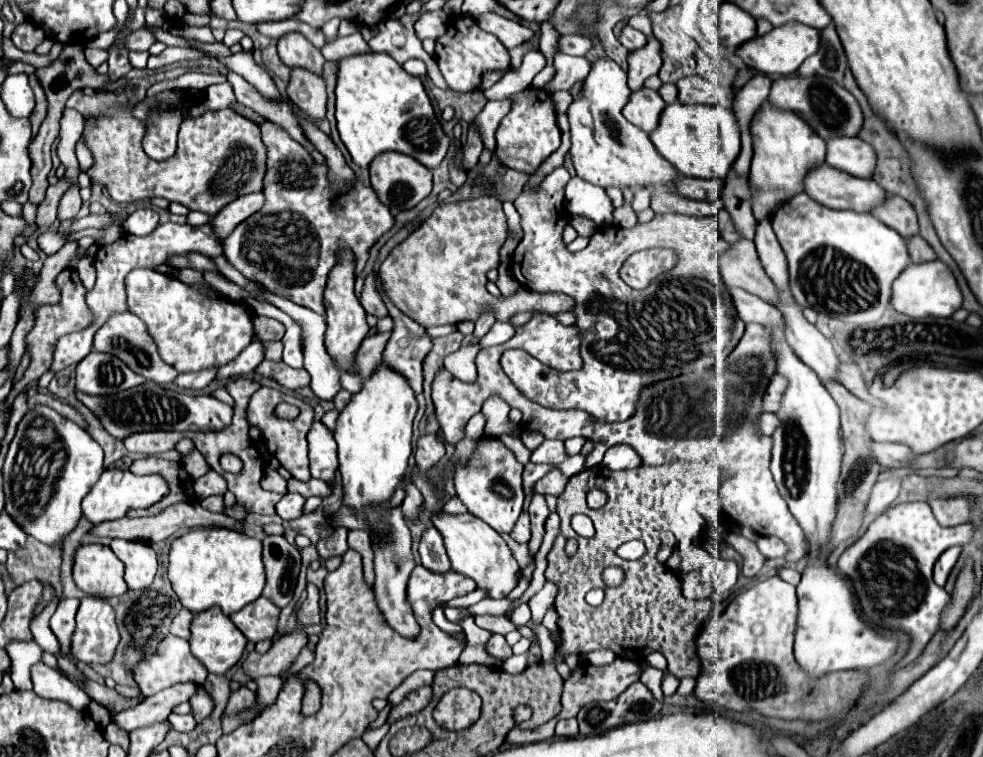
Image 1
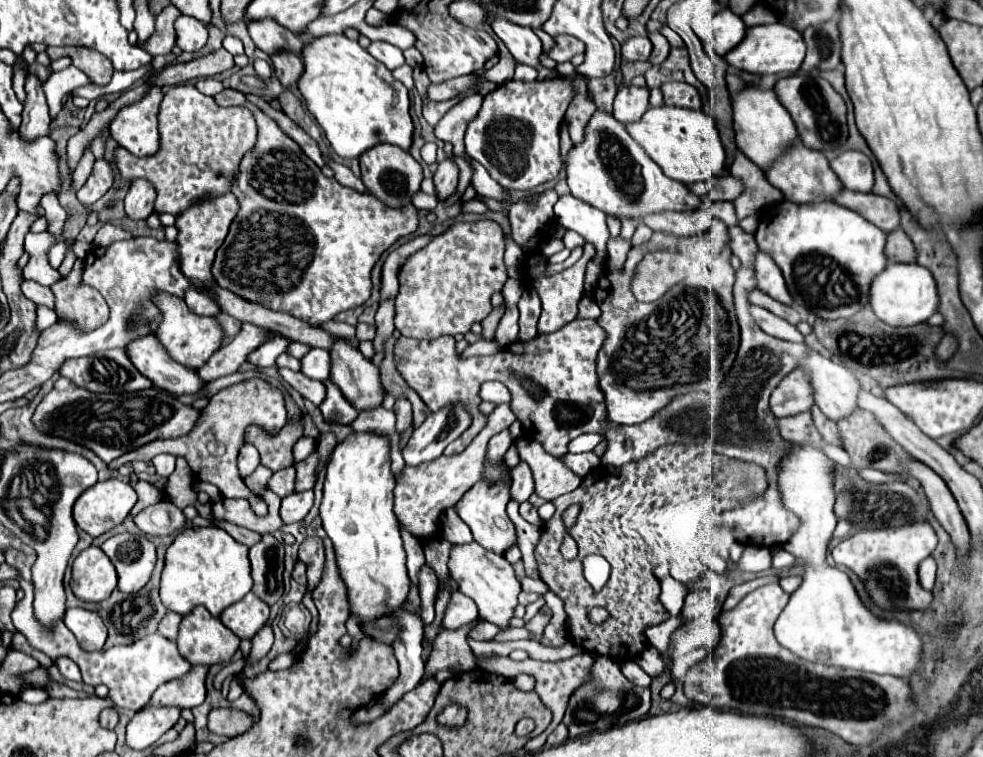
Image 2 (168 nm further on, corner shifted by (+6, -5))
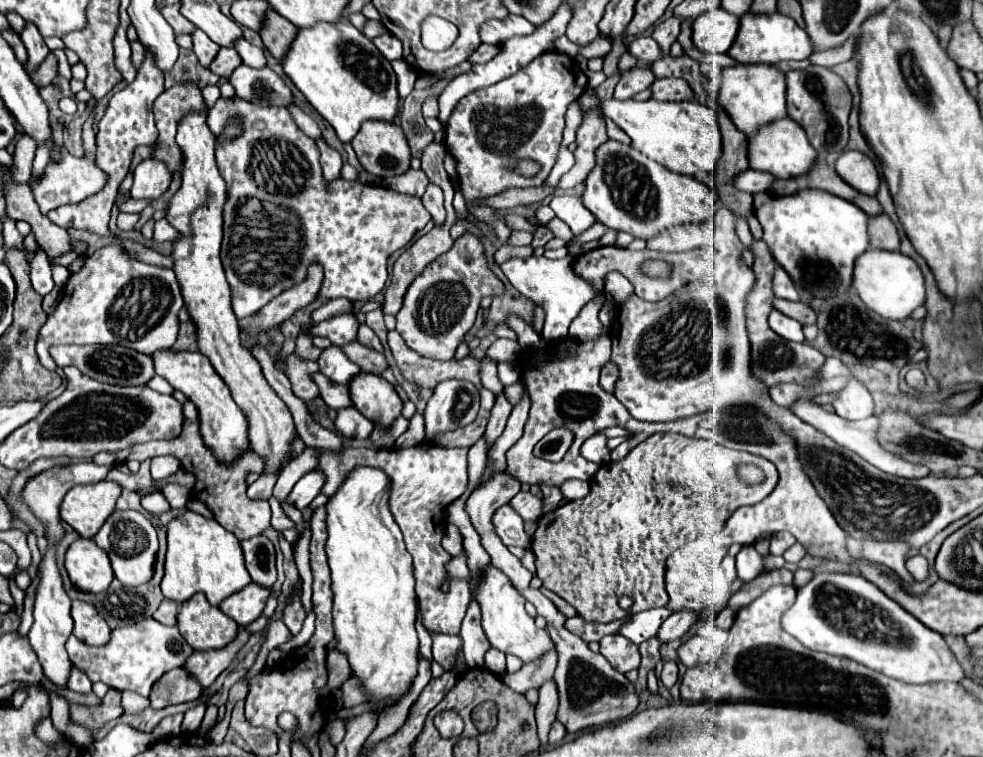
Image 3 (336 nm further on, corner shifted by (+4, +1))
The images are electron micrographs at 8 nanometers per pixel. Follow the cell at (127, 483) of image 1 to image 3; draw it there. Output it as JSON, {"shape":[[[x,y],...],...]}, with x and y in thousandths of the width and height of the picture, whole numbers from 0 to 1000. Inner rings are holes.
{"shape":[[[100,635],[75,643],[61,667],[61,683],[73,694],[83,709],[96,709],[108,683],[118,675],[124,643],[118,635]]]}

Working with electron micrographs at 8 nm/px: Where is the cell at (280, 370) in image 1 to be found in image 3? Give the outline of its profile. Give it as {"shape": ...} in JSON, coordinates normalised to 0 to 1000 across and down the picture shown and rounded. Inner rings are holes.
{"shape":[[[317,493],[317,501],[321,503],[323,514],[326,514],[326,524],[330,527],[330,532],[338,540],[348,540],[348,538],[354,538],[358,535],[356,530],[356,519],[354,519],[354,511],[352,509],[346,509],[346,506],[340,506],[336,503],[332,495],[328,493]]]}

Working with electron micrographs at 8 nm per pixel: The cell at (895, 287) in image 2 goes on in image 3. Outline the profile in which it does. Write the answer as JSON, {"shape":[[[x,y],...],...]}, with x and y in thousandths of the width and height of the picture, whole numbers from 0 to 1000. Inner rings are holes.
{"shape":[[[883,329],[877,334],[875,342],[871,342],[869,353],[869,382],[873,384],[875,395],[891,413],[903,421],[922,421],[926,413],[940,403],[942,379],[940,379],[940,363],[936,361],[936,353],[930,342],[918,337],[916,332],[895,332],[895,329]]]}

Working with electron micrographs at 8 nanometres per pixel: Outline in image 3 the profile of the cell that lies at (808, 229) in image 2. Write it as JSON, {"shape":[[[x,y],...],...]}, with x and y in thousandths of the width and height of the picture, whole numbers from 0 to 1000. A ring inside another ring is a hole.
{"shape":[[[818,250],[802,260],[769,255],[767,281],[777,303],[775,316],[781,321],[785,339],[798,353],[812,382],[834,395],[863,387],[869,366],[869,347],[885,326],[885,287],[875,273],[838,252]]]}

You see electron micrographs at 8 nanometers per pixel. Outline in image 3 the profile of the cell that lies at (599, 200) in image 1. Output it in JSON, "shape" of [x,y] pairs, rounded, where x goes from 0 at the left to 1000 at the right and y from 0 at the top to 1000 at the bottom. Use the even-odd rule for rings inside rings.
{"shape":[[[564,258],[560,266],[560,273],[566,281],[566,287],[572,289],[582,303],[584,310],[590,310],[592,305],[596,305],[606,295],[606,287],[602,287],[602,281],[594,273],[590,260]]]}

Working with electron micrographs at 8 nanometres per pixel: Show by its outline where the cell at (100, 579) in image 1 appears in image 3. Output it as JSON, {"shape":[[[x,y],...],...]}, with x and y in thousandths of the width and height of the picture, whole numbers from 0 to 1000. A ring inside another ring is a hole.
{"shape":[[[81,709],[69,723],[67,752],[71,768],[87,783],[102,783],[116,765],[110,733],[94,712]]]}

